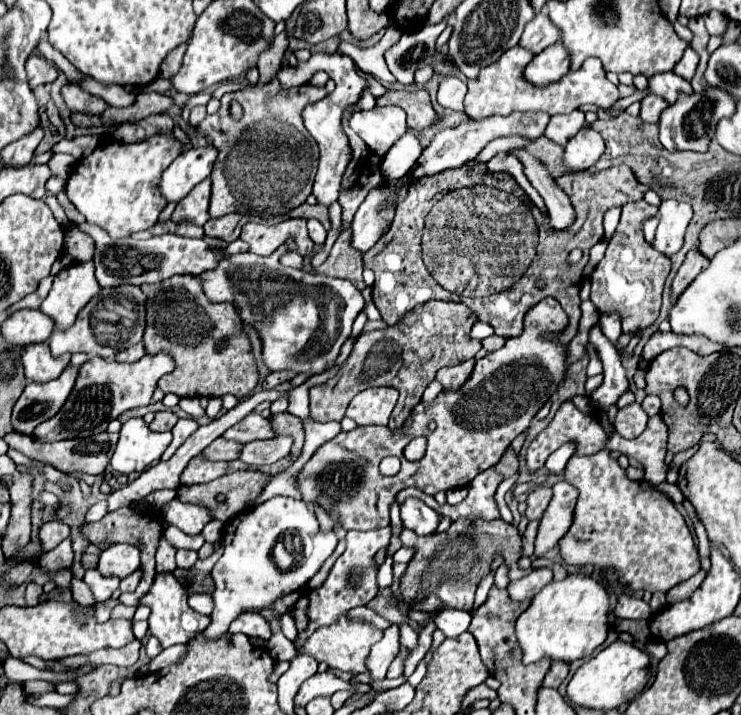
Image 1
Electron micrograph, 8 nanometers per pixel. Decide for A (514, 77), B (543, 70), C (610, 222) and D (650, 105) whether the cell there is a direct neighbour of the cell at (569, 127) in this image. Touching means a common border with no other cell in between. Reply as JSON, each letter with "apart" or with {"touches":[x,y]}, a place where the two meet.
{"A":{"touches":[564,113]},"B":"apart","C":"apart","D":"apart"}

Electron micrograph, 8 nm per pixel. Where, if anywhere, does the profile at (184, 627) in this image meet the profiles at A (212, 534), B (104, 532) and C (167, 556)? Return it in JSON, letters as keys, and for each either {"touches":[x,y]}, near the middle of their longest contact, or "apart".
{"A":"apart","B":{"touches":[149,588]},"C":{"touches":[165,572]}}

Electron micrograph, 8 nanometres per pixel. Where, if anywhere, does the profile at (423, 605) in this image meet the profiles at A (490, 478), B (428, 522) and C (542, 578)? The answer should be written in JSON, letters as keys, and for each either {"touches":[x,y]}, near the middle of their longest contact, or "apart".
{"A":{"touches":[475,521]},"B":{"touches":[416,533]},"C":{"touches":[519,578]}}

